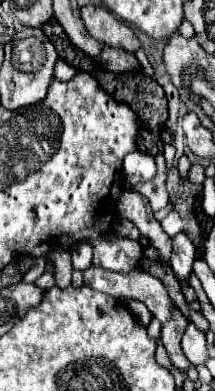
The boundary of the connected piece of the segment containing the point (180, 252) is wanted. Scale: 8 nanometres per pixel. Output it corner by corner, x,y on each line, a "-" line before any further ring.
178,233
172,239
172,247
174,247
174,251
172,251
170,267
180,283
188,283
188,277
192,273
192,263
196,259
196,249
184,233

